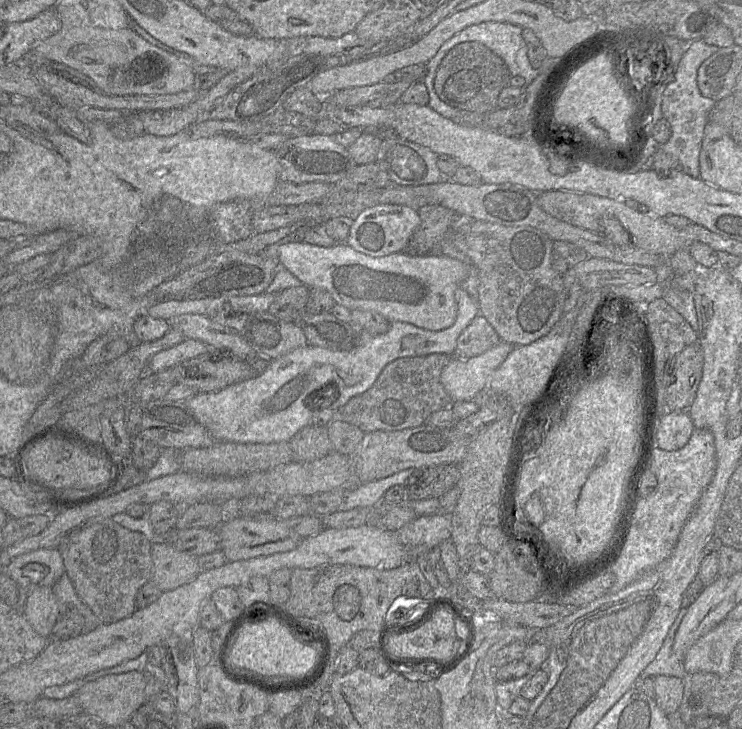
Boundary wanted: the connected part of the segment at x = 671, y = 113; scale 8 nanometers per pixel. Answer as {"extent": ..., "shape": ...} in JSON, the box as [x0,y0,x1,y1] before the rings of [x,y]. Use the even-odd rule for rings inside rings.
{"extent":[660,39,718,178],"shape":[[[703,39],[690,42],[662,96],[661,111],[663,118],[671,126],[671,136],[665,144],[660,145],[660,149],[674,156],[679,162],[679,169],[693,178],[699,178],[699,156],[704,129],[709,122],[709,113],[716,103],[701,94],[697,84],[697,74],[700,65],[717,50],[718,47],[706,44]]]}

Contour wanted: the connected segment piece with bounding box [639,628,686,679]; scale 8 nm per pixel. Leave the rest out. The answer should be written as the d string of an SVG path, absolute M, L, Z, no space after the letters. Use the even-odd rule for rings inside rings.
M678 628L668 633L655 659L641 672L639 678L656 677L658 675L672 676L683 679L686 672L683 662L673 654L672 646Z

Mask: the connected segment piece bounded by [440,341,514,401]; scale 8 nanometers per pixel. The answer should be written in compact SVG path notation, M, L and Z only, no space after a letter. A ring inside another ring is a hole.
M500 341L497 345L486 350L482 354L474 356L467 360L460 360L455 357L450 357L450 361L441 372L440 381L451 400L471 400L478 393L483 391L486 388L494 370L496 370L506 359L513 347L514 345L510 343Z

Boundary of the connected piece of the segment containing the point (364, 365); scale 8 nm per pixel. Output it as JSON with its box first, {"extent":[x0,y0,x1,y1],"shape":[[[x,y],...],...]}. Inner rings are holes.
{"extent":[183,287,479,442],"shape":[[[460,287],[455,291],[455,301],[456,320],[443,330],[430,331],[407,322],[394,321],[390,322],[388,331],[382,334],[360,331],[358,343],[350,350],[331,350],[308,344],[271,360],[261,374],[221,390],[198,393],[183,401],[186,401],[200,424],[217,442],[288,442],[311,423],[314,410],[332,405],[332,398],[326,404],[319,401],[324,401],[326,393],[338,391],[337,398],[340,400],[332,407],[339,411],[352,397],[368,390],[383,368],[395,359],[432,353],[453,356],[459,335],[479,314],[478,304]],[[334,386],[336,389],[329,389],[318,400],[313,397],[322,389]]]}

